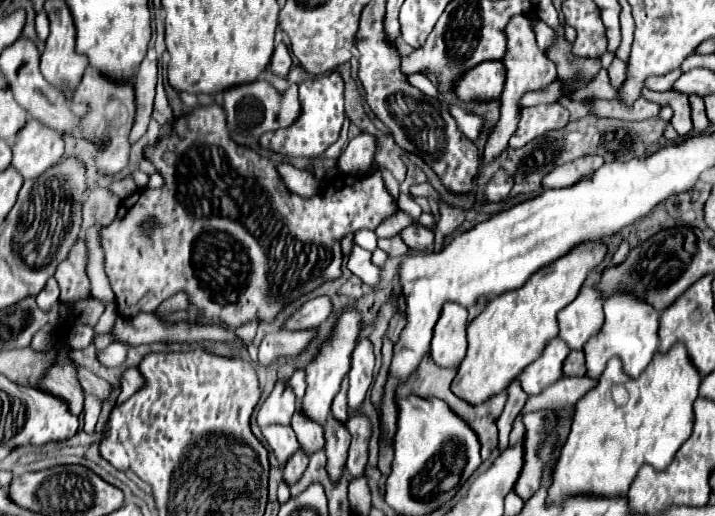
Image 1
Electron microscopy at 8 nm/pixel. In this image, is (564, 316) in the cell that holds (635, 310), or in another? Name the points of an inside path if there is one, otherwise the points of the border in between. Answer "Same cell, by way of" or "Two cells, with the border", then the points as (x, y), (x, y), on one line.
Two cells, with the border (584, 350), (585, 343), (601, 329), (602, 320), (604, 319), (603, 305), (606, 296)

